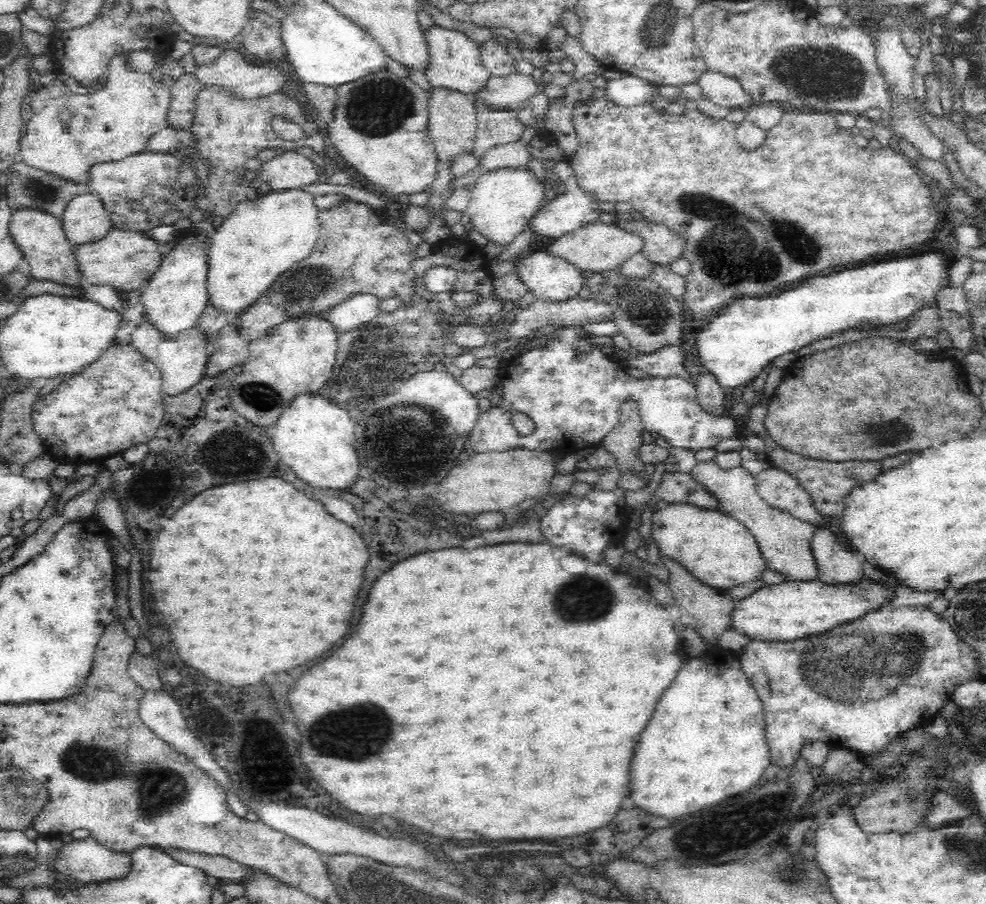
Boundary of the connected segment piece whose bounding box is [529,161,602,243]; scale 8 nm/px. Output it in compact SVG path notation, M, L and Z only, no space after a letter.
M558 161L553 171L565 184L565 191L550 202L544 202L541 209L530 220L529 226L533 229L535 237L540 243L558 239L560 236L580 228L582 224L595 223L602 214L600 200L596 198L596 195L580 188L570 163Z

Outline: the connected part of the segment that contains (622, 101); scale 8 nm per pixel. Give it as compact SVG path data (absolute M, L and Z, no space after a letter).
M636 75L608 76L606 96L618 106L634 107L648 105L658 86L640 79Z

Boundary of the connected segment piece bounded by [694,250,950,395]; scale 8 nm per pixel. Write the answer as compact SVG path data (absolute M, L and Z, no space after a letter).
M933 250L932 253L924 256L912 258L902 258L902 260L892 260L864 266L864 268L854 268L854 270L844 270L836 272L830 276L814 276L810 280L803 281L804 284L786 290L774 298L753 297L733 301L725 305L714 320L704 324L696 332L696 356L700 368L706 371L702 372L704 377L714 379L720 388L730 395L731 392L752 382L758 377L764 366L769 364L774 358L782 356L787 352L800 350L802 346L810 344L812 340L828 338L834 332L842 328L856 326L860 322L870 322L874 325L892 324L899 322L921 307L929 306L931 303L936 304L935 293L940 287L947 286L945 279L950 266L945 264L944 258L939 250Z

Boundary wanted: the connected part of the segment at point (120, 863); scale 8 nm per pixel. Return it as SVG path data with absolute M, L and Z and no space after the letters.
M89 836L65 844L53 864L60 873L80 882L98 882L122 876L129 870L130 860L128 854L106 848Z

